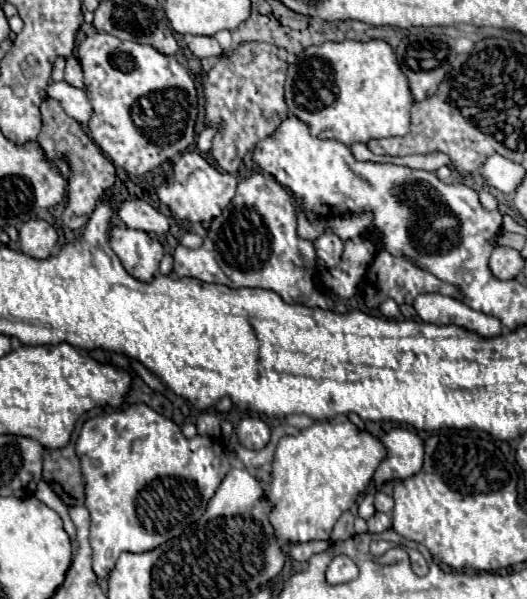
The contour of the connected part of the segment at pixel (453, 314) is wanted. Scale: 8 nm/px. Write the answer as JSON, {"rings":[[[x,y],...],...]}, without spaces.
{"rings":[[[423,293],[417,295],[413,307],[426,323],[435,325],[463,325],[465,329],[475,329],[475,333],[487,333],[487,337],[495,337],[501,333],[501,321],[497,317],[485,315],[481,311],[471,309],[459,299],[445,297],[439,293]]]}

